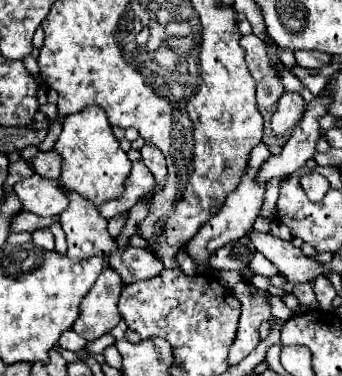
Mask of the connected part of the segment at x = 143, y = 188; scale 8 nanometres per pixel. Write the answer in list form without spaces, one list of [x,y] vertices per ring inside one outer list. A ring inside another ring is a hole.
[[[142,160],[134,162],[132,164],[132,172],[130,172],[130,176],[124,182],[122,196],[100,204],[98,206],[100,216],[110,220],[116,214],[128,212],[136,202],[140,202],[140,196],[150,196],[150,188],[152,188],[152,174],[148,172],[148,168],[144,168]]]

